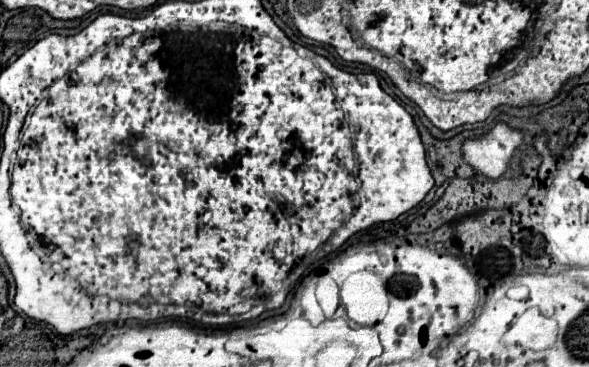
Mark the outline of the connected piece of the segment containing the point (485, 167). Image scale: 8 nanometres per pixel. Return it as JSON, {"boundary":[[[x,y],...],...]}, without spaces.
{"boundary":[[[496,122],[488,134],[468,138],[462,144],[462,160],[472,170],[496,180],[510,168],[512,156],[522,146],[524,136],[522,130]]]}

